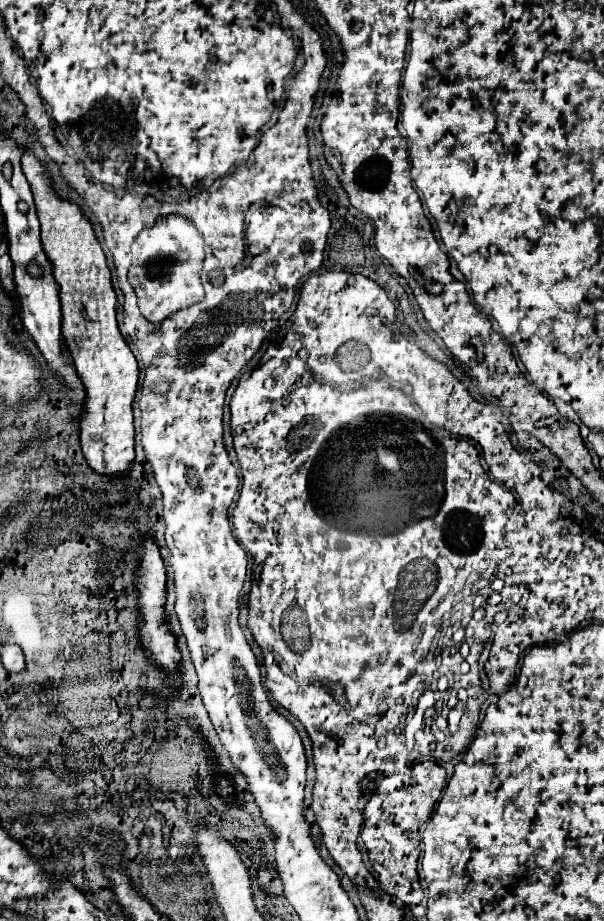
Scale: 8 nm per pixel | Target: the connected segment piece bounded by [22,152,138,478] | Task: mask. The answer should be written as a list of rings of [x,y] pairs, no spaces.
[[[26,152],[22,156],[22,170],[30,182],[32,194],[34,194],[34,202],[38,208],[38,218],[42,224],[42,244],[44,250],[48,254],[48,258],[54,264],[54,278],[60,284],[60,298],[62,298],[62,334],[66,340],[66,346],[72,354],[74,366],[86,386],[88,398],[86,398],[86,412],[82,416],[82,454],[86,458],[86,464],[100,476],[104,478],[112,478],[112,476],[124,476],[134,462],[134,424],[132,424],[132,398],[136,392],[136,384],[138,384],[138,364],[136,358],[132,354],[132,350],[128,348],[128,344],[124,342],[118,324],[116,324],[116,294],[114,288],[110,284],[110,270],[106,266],[106,256],[100,248],[100,242],[94,236],[94,230],[90,226],[90,222],[82,216],[80,208],[72,202],[66,200],[58,200],[46,168],[38,162],[38,158],[32,152]]]

